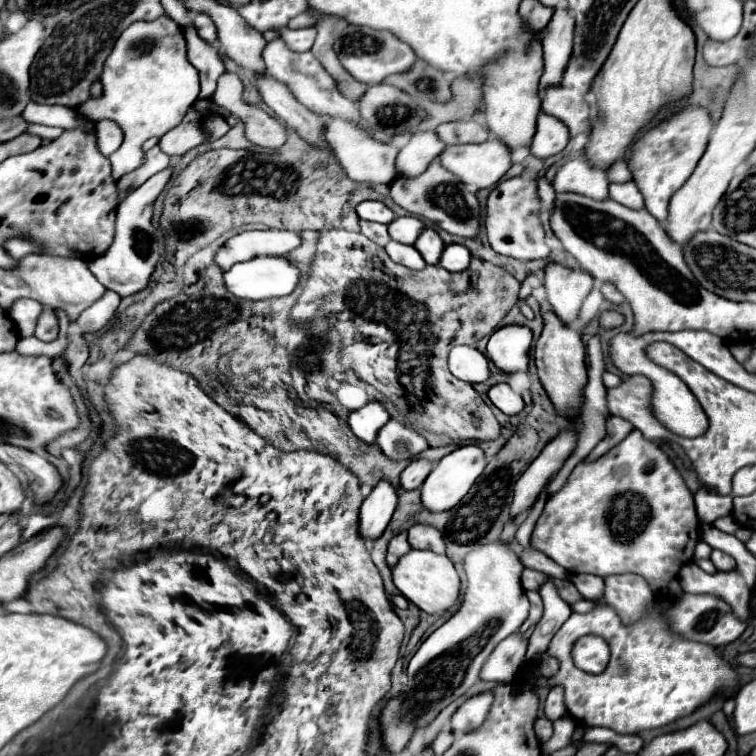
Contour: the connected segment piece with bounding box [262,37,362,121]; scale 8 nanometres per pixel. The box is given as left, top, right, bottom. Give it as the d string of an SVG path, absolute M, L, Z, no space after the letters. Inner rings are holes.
M278 37L278 39L266 43L266 47L262 51L262 59L264 59L266 71L270 71L270 75L274 75L278 81L286 83L290 87L290 91L294 93L294 97L302 105L306 105L308 109L312 109L314 113L328 113L328 115L338 115L338 117L344 117L344 119L362 121L360 115L358 115L356 103L340 95L340 91L336 89L334 79L324 71L324 67L316 61L316 57L310 51L304 51L304 53L292 51Z

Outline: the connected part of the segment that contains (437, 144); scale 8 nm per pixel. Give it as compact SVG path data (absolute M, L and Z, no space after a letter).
M418 131L410 137L410 141L398 151L396 169L404 175L420 175L426 171L426 163L438 157L438 151L446 147L434 131Z

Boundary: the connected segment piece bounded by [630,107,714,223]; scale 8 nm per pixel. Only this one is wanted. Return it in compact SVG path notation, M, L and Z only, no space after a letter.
M686 107L684 111L678 111L676 115L662 121L660 125L648 129L640 137L640 141L634 143L630 169L634 173L634 181L640 193L644 195L646 209L660 223L666 221L670 197L692 175L698 159L702 157L702 151L706 151L706 143L708 143L712 127L714 127L714 121L704 107Z

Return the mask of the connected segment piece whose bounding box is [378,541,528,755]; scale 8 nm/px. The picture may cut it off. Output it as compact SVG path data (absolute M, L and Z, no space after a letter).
M502 541L482 543L474 551L470 551L470 555L466 555L464 569L468 575L468 587L466 587L460 609L418 647L418 651L412 655L408 669L406 669L406 675L408 675L406 687L402 689L402 693L392 697L380 711L378 721L380 721L382 745L392 755L404 751L404 747L412 739L416 727L430 725L444 707L448 707L452 701L456 701L460 695L464 695L478 681L478 673L480 673L484 661L488 659L488 655L494 651L494 647L508 635L516 633L528 615L528 597L520 583L520 575L522 575L524 567L518 559L516 545L504 545Z

